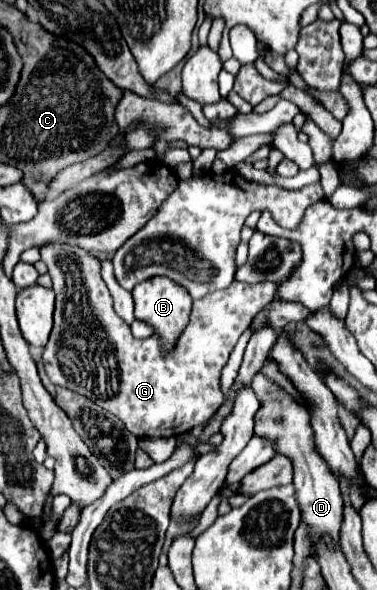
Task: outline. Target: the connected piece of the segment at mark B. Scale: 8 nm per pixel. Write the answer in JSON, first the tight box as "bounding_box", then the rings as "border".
{"bounding_box":[131,276,193,352],"border":[[[157,276],[157,280],[147,280],[145,284],[137,284],[137,288],[133,288],[131,294],[135,300],[135,318],[153,328],[153,334],[159,338],[163,352],[171,352],[181,332],[185,330],[191,314],[193,300],[189,300],[189,296],[185,294],[185,288],[177,288],[173,280],[165,280]]]}

